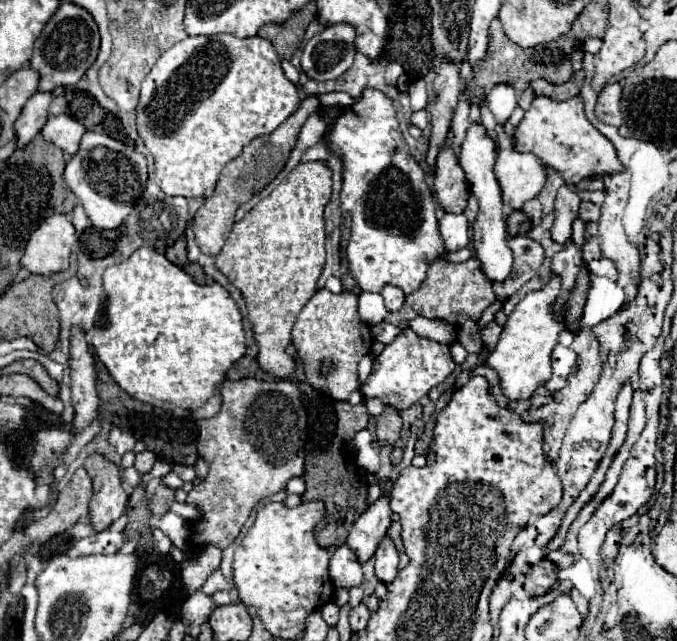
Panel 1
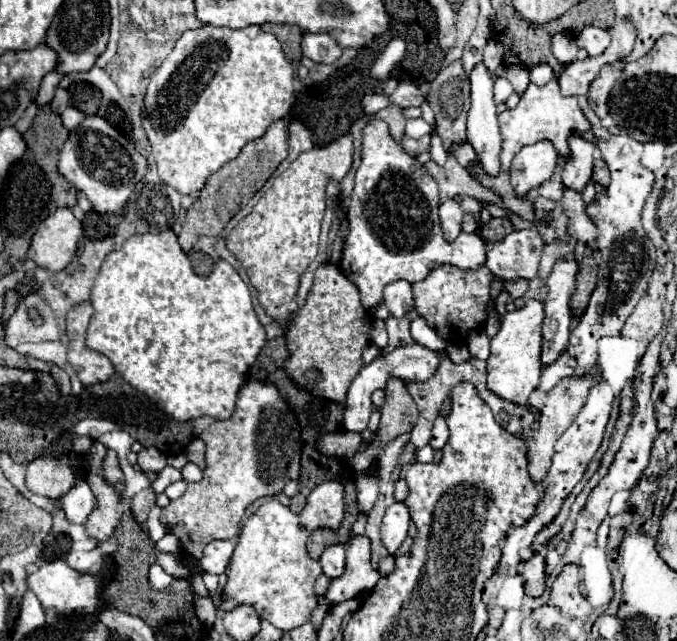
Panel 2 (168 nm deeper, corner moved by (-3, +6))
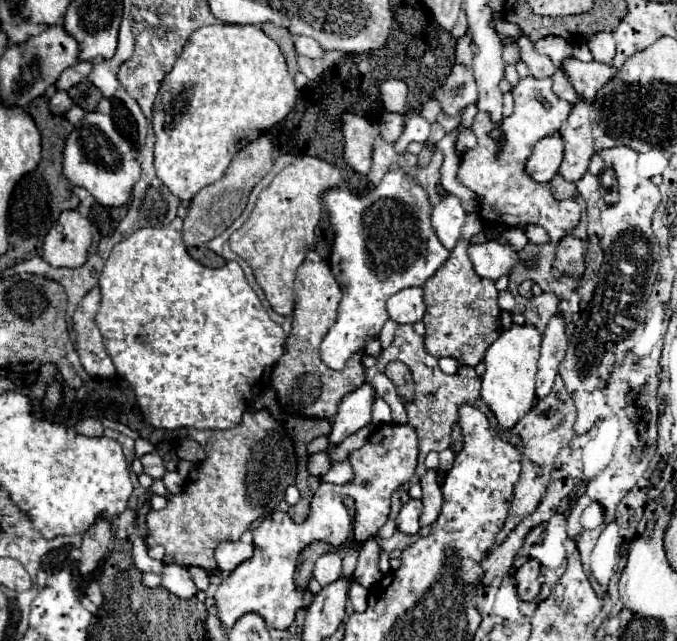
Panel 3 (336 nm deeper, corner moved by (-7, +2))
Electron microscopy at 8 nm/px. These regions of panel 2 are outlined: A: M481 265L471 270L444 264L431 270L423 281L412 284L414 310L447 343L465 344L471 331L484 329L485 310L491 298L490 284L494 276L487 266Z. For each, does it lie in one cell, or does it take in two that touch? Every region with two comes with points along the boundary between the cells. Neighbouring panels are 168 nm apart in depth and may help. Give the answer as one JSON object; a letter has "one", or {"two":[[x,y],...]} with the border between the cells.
{"A":"one"}

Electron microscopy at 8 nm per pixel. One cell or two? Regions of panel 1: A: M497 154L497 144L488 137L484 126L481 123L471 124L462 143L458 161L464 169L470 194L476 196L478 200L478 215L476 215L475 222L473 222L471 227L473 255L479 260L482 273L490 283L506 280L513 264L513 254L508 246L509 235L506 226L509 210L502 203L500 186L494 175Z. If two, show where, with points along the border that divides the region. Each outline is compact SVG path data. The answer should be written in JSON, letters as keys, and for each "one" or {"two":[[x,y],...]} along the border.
{"A":"one"}

